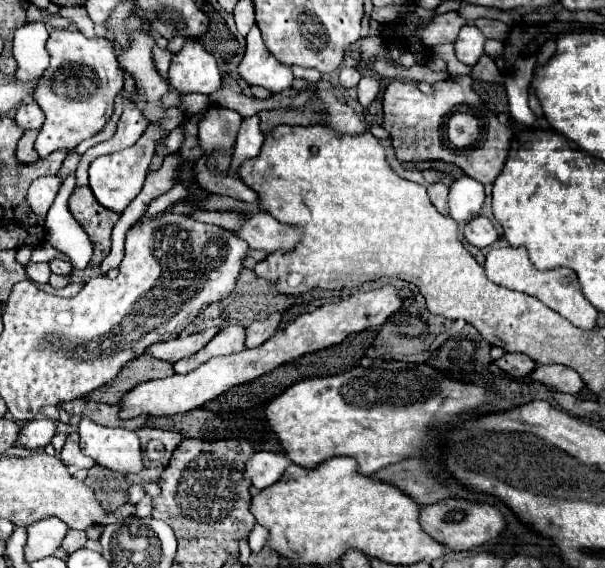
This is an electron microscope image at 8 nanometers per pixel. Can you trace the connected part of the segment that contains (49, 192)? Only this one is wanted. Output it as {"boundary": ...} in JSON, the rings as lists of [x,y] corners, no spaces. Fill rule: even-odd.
{"boundary":[[[57,176],[51,178],[37,178],[35,182],[31,182],[29,190],[27,190],[27,204],[31,208],[31,212],[35,212],[35,216],[45,216],[49,206],[53,204],[57,190],[59,190],[61,182]]]}

